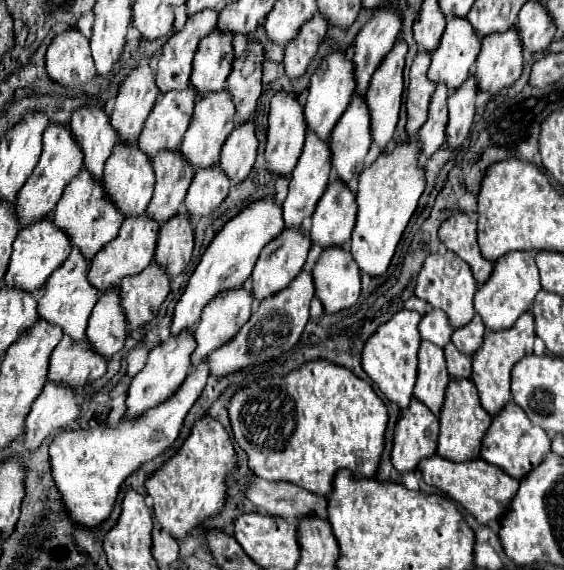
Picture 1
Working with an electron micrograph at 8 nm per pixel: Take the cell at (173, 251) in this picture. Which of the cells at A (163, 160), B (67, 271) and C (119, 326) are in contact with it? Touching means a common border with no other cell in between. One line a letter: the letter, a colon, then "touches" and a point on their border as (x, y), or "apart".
A: touches (171, 218)
B: apart
C: apart

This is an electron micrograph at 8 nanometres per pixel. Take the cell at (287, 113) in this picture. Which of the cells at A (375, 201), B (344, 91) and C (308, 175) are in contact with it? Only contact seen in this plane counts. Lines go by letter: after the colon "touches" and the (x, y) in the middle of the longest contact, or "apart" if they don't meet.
A: apart
B: touches (304, 119)
C: touches (299, 156)

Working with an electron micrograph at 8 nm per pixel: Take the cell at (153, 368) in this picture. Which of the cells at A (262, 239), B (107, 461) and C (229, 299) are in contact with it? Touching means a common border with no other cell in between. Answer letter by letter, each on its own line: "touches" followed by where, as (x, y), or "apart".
A: touches (181, 332)
B: touches (163, 402)
C: touches (193, 350)

